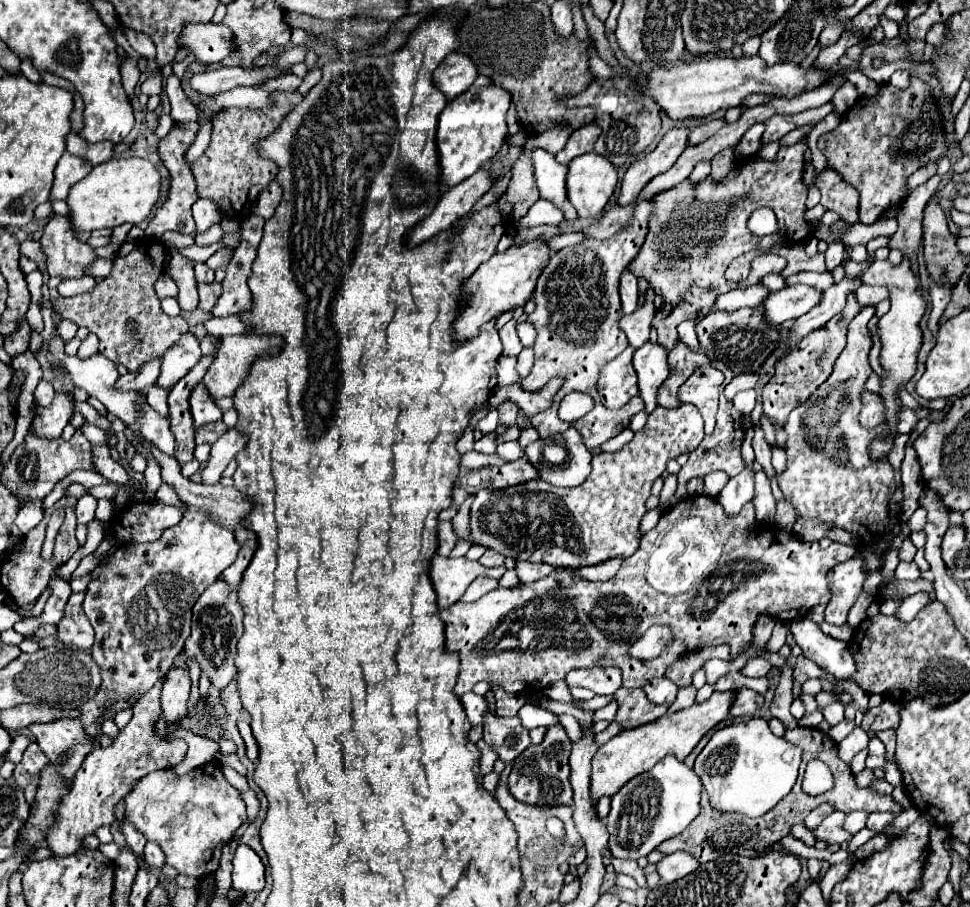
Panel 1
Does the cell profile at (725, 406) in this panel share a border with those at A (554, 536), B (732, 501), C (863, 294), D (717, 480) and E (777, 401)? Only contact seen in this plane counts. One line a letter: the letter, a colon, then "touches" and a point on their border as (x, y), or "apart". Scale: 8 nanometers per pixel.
A: touches (697, 445)
B: touches (741, 454)
C: apart
D: touches (717, 470)
E: apart

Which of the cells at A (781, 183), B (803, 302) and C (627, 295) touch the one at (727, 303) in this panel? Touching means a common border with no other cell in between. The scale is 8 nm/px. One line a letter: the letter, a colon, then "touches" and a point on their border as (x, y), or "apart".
A: touches (720, 294)
B: touches (762, 299)
C: apart

